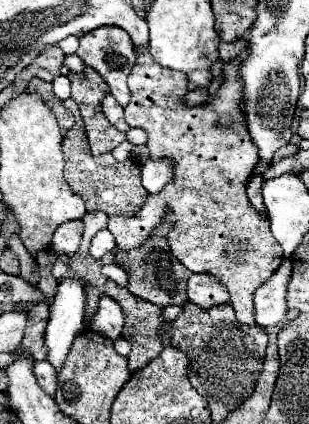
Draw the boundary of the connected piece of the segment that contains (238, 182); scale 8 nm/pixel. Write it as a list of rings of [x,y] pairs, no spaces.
[[[247,47],[231,61],[223,65],[223,83],[213,95],[209,103],[201,103],[195,107],[187,107],[183,97],[187,93],[187,77],[179,71],[165,69],[151,59],[147,49],[141,49],[137,55],[137,63],[129,75],[129,89],[131,89],[131,103],[125,107],[125,121],[131,127],[139,127],[149,135],[147,147],[153,159],[169,157],[175,161],[175,181],[169,183],[161,193],[151,195],[147,203],[135,217],[115,215],[109,217],[107,229],[113,233],[117,251],[131,251],[141,247],[147,241],[147,235],[163,223],[167,211],[175,213],[177,221],[175,227],[169,231],[167,241],[173,255],[193,273],[209,273],[223,283],[229,293],[229,303],[235,309],[235,317],[239,323],[255,327],[255,309],[253,309],[253,295],[255,291],[267,281],[283,261],[283,251],[271,235],[271,221],[267,213],[259,213],[249,197],[247,197],[247,183],[253,175],[255,165],[259,163],[259,151],[247,131],[245,123],[245,109],[243,109],[243,79],[239,79],[239,63],[247,57]]]

